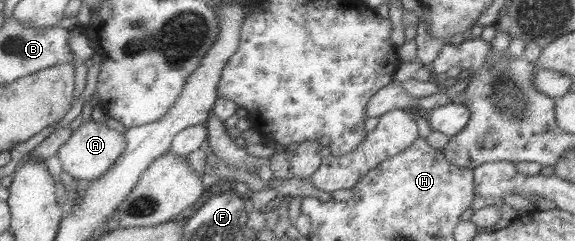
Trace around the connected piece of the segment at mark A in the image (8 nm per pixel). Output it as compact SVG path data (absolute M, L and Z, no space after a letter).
M92 120L86 123L84 121L80 127L75 129L74 136L60 149L59 157L66 172L78 180L92 182L106 175L116 165L128 146L127 135L108 127L106 122Z

